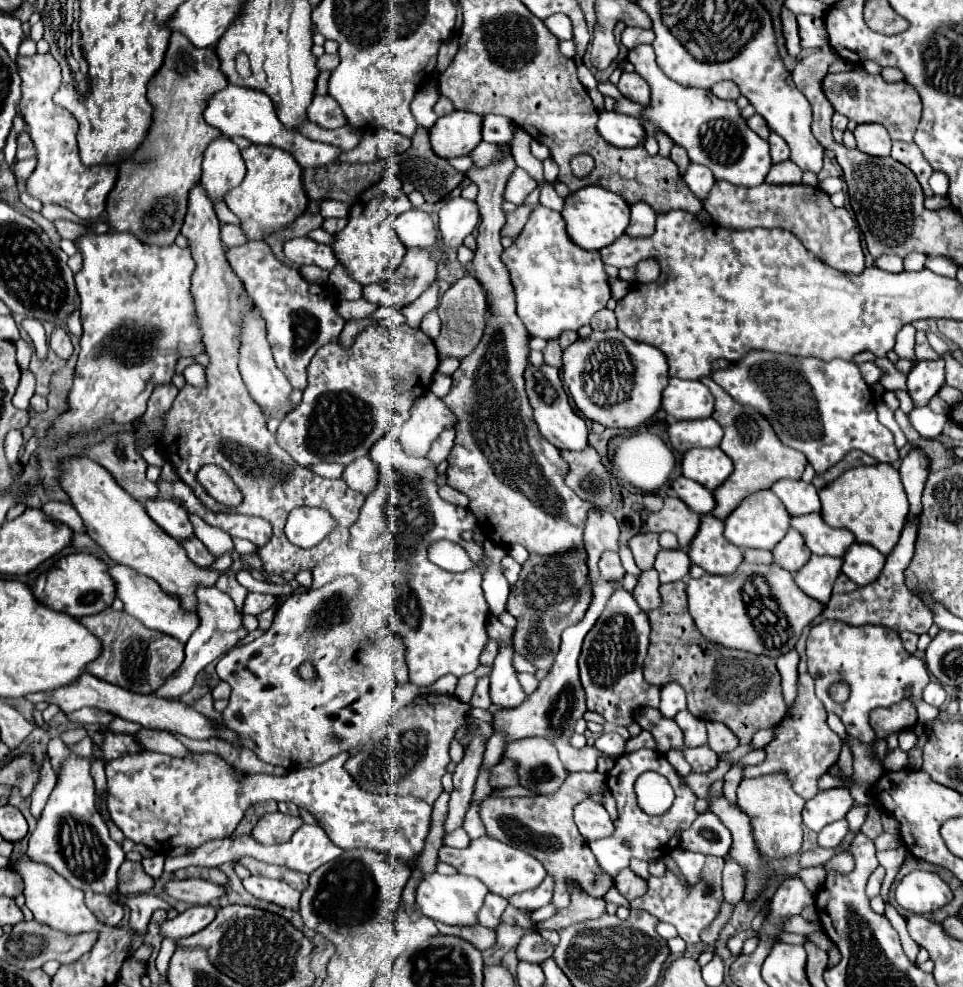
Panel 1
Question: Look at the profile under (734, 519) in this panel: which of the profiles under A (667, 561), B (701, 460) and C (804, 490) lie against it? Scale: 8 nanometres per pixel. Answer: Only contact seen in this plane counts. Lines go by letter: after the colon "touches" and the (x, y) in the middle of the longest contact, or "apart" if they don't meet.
A: apart
B: apart
C: touches (781, 502)

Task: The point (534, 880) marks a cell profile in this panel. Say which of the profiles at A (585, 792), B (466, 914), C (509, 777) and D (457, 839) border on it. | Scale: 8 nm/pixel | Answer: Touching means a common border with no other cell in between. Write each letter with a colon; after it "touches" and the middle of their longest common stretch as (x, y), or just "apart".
A: touches (521, 849)
B: touches (477, 879)
C: apart
D: touches (458, 847)

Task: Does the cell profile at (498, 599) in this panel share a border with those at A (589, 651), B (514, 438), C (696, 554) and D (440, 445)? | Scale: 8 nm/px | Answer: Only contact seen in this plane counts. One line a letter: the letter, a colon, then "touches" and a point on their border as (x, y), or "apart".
A: apart
B: touches (497, 543)
C: apart
D: apart

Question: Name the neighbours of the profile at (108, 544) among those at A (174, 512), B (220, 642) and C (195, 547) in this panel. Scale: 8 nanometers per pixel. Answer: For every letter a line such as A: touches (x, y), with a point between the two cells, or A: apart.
A: touches (158, 525)
B: touches (197, 596)
C: touches (189, 557)

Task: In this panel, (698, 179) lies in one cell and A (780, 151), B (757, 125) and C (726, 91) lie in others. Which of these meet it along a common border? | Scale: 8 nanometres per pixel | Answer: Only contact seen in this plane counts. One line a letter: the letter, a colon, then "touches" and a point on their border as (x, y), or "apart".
A: apart
B: apart
C: apart

